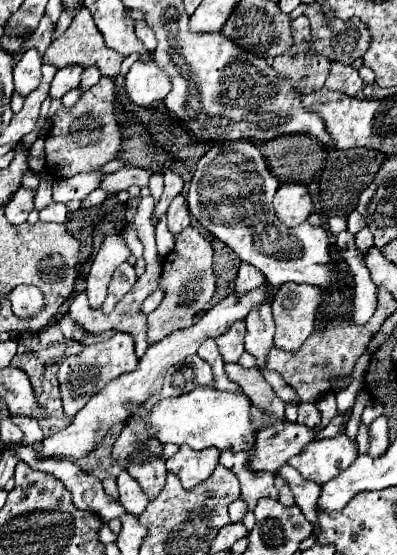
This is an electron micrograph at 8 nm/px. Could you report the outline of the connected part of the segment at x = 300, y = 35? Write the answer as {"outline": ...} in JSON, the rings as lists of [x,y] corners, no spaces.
{"outline":[[[306,16],[292,20],[292,34],[294,46],[282,56],[276,56],[272,66],[280,76],[290,78],[292,84],[300,88],[300,92],[316,92],[324,86],[328,78],[330,60],[324,60],[324,56],[306,56],[310,40],[310,22]]]}

